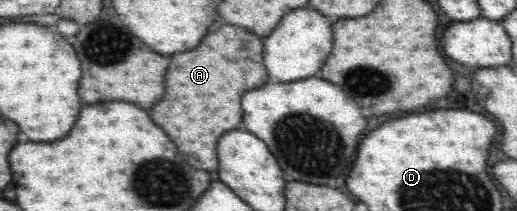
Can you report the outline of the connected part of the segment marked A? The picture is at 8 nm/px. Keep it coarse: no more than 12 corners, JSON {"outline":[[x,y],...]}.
{"outline":[[216,21],[166,69],[150,119],[190,165],[264,85],[262,39]]}

